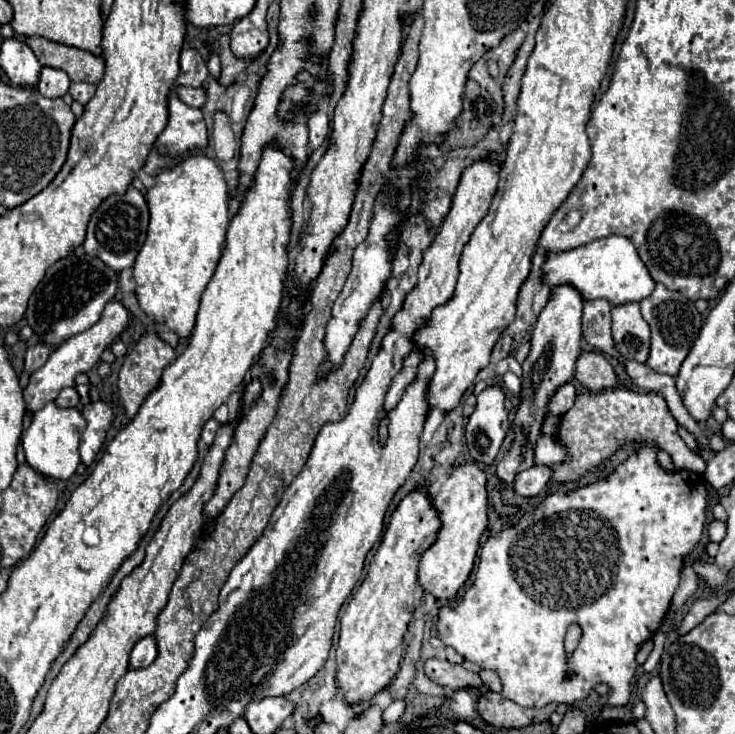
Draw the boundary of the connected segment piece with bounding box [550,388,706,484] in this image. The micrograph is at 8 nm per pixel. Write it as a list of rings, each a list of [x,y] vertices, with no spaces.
[[[624,388],[616,390],[602,390],[602,392],[584,392],[576,396],[574,406],[562,414],[558,424],[556,440],[566,448],[568,460],[552,464],[552,482],[566,484],[566,482],[578,482],[584,478],[584,474],[592,472],[594,468],[602,468],[604,460],[608,460],[620,446],[628,442],[648,444],[652,448],[664,450],[670,454],[676,470],[690,470],[696,474],[706,472],[704,460],[688,450],[684,440],[678,434],[676,420],[670,414],[666,400],[656,392],[632,392]]]

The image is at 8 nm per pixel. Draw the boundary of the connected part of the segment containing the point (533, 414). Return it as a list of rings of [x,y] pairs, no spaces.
[[[560,284],[560,286],[552,288],[550,298],[536,320],[536,326],[532,330],[532,340],[530,340],[532,350],[522,364],[522,368],[524,368],[522,396],[524,398],[518,404],[518,410],[514,416],[514,440],[512,440],[510,452],[498,462],[498,468],[496,468],[496,474],[510,488],[512,488],[514,476],[518,472],[534,466],[534,446],[536,446],[538,436],[542,434],[542,422],[544,422],[544,414],[548,410],[548,402],[550,402],[552,394],[564,382],[570,382],[574,376],[576,360],[580,356],[582,308],[584,308],[582,294],[570,284]]]

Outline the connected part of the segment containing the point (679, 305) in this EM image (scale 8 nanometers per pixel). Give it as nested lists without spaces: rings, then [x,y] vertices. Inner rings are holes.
[[[658,284],[656,290],[640,302],[640,312],[652,332],[650,334],[650,354],[648,354],[646,364],[654,372],[676,376],[680,364],[684,362],[684,358],[690,352],[690,346],[694,344],[694,340],[700,334],[700,328],[702,328],[700,312],[696,310],[694,302],[684,298],[680,292],[668,290],[664,284]]]

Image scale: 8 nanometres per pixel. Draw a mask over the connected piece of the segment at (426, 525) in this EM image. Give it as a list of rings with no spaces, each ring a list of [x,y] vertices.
[[[428,488],[410,492],[394,510],[388,530],[370,560],[368,574],[340,620],[340,640],[336,648],[338,688],[350,706],[372,700],[384,690],[400,670],[402,640],[414,612],[418,588],[418,562],[426,548],[432,546],[440,530],[436,510],[428,500]]]

